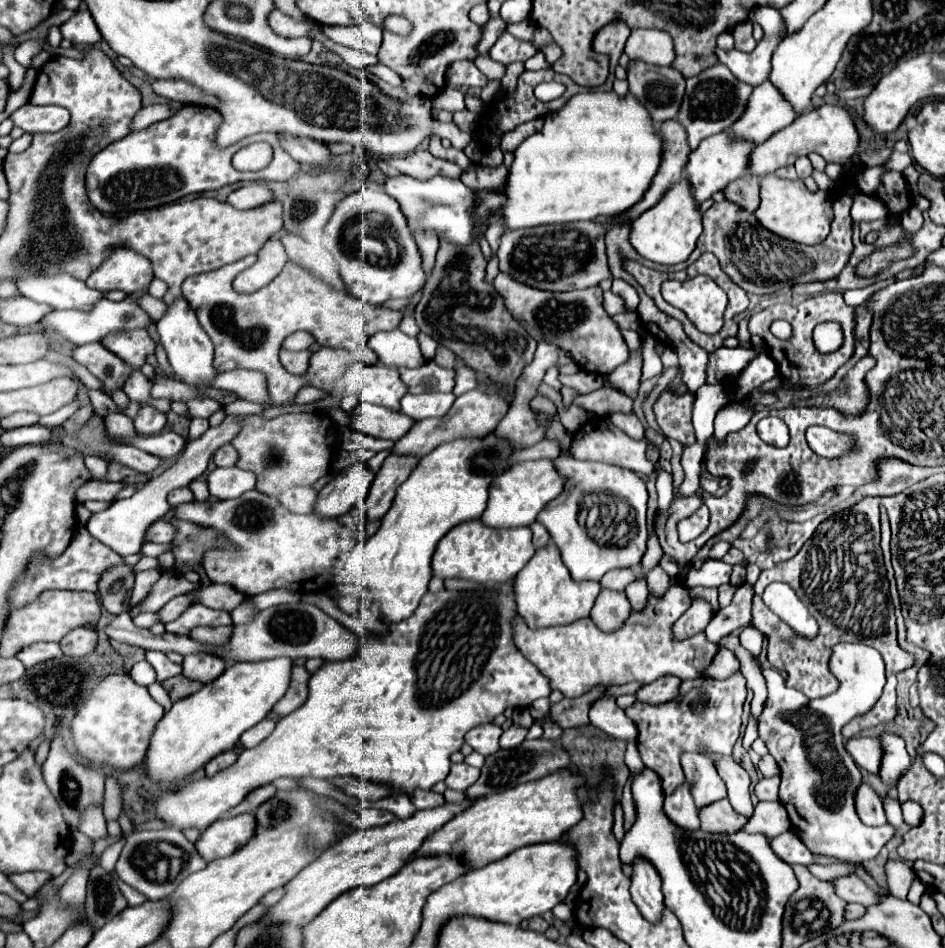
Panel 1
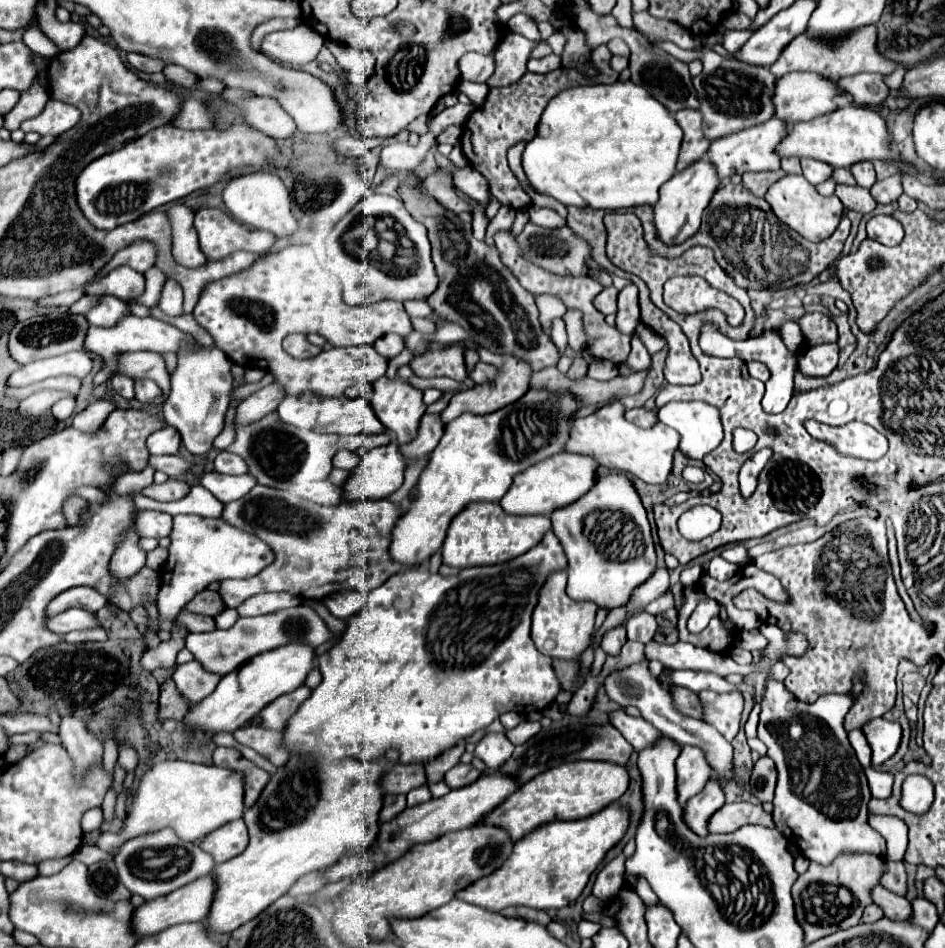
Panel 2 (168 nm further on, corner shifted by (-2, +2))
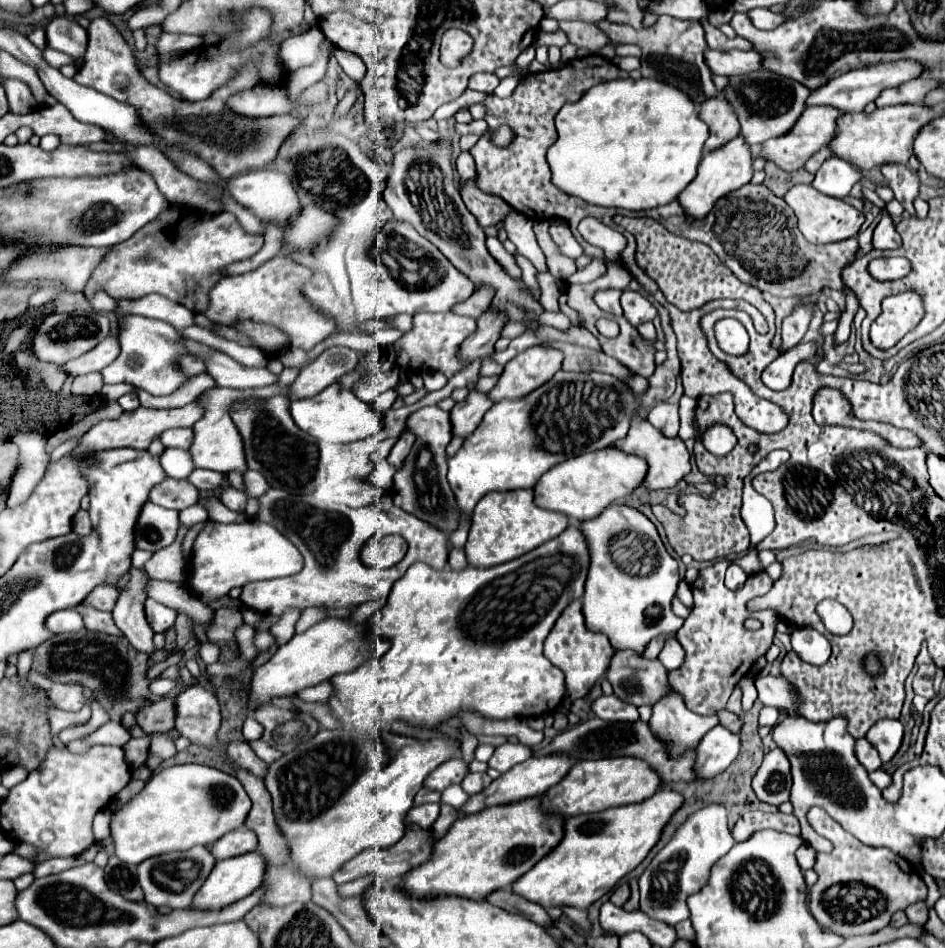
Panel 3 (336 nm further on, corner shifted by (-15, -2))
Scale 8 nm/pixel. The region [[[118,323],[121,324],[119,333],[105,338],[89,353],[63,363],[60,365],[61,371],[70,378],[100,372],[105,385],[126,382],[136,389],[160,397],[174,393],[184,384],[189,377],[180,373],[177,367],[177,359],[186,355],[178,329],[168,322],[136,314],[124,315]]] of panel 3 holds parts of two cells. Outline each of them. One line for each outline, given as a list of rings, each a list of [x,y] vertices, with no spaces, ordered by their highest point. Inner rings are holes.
[[[136,314],[124,315],[118,323],[121,324],[119,333],[116,332],[120,354],[111,365],[100,371],[105,385],[126,382],[152,396],[161,397],[174,393],[184,384],[189,377],[180,373],[177,367],[177,359],[186,355],[178,329],[168,322]]]
[[[112,335],[105,338],[89,353],[82,354],[79,358],[63,363],[63,365],[60,365],[60,369],[65,374],[68,374],[70,378],[100,372],[103,368],[111,365],[119,354],[120,344],[118,344],[118,337]]]

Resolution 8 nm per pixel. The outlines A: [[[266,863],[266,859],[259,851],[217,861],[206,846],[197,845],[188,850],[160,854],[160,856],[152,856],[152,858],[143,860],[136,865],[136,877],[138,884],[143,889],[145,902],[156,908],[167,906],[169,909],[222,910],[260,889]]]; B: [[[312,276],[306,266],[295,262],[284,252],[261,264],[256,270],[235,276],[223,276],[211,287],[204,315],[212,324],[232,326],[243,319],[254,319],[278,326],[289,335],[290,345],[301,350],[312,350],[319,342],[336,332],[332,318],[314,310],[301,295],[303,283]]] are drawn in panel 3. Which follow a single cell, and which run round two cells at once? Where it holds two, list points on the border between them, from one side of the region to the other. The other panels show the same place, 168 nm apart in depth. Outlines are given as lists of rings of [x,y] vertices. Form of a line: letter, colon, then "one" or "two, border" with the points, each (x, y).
A: two, border (217, 861), (194, 894), (188, 908)
B: one

